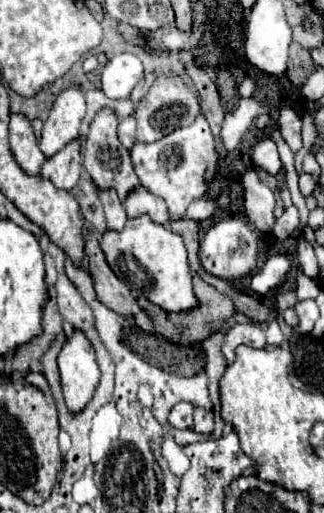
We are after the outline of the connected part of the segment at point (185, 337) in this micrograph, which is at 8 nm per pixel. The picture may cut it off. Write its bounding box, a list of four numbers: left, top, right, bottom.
[138,274,234,346]

